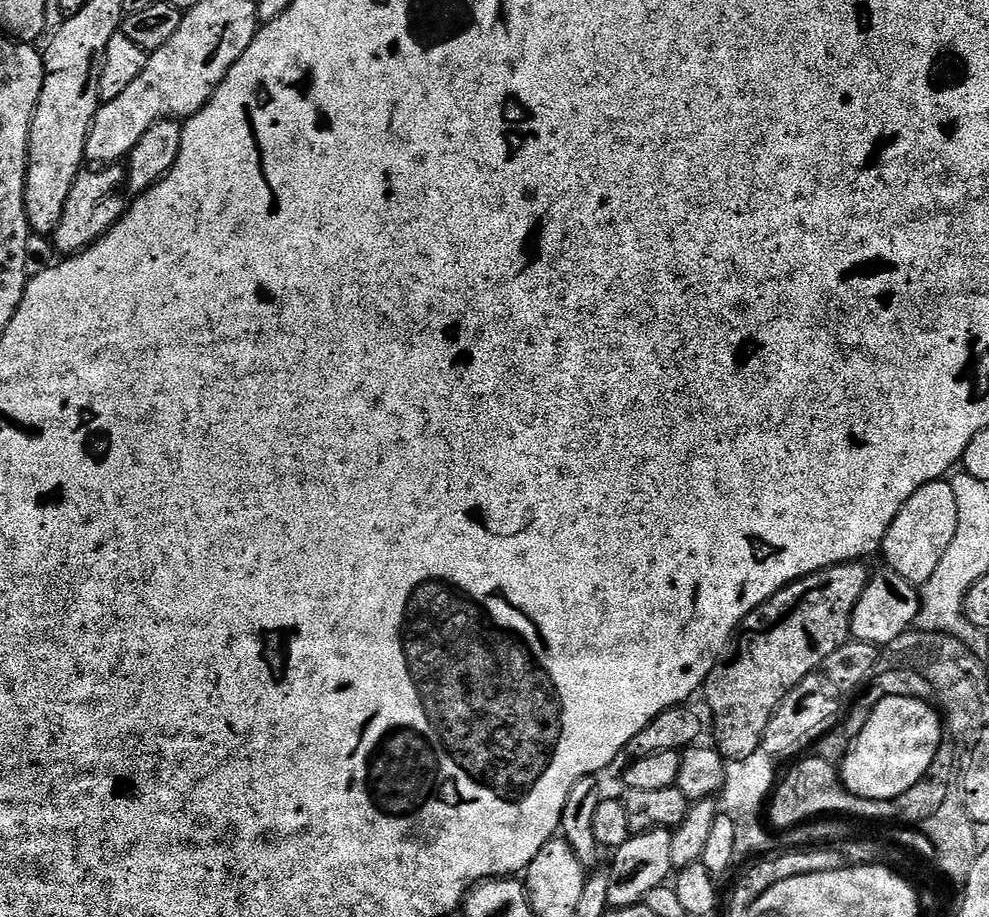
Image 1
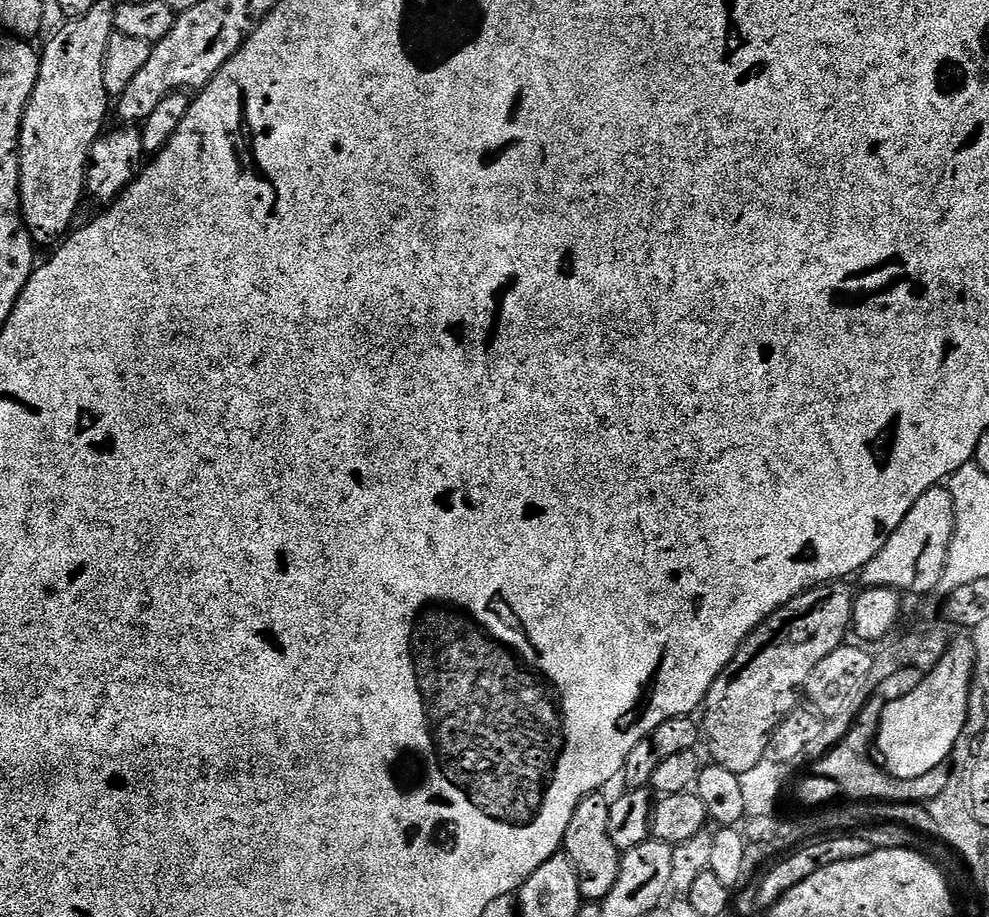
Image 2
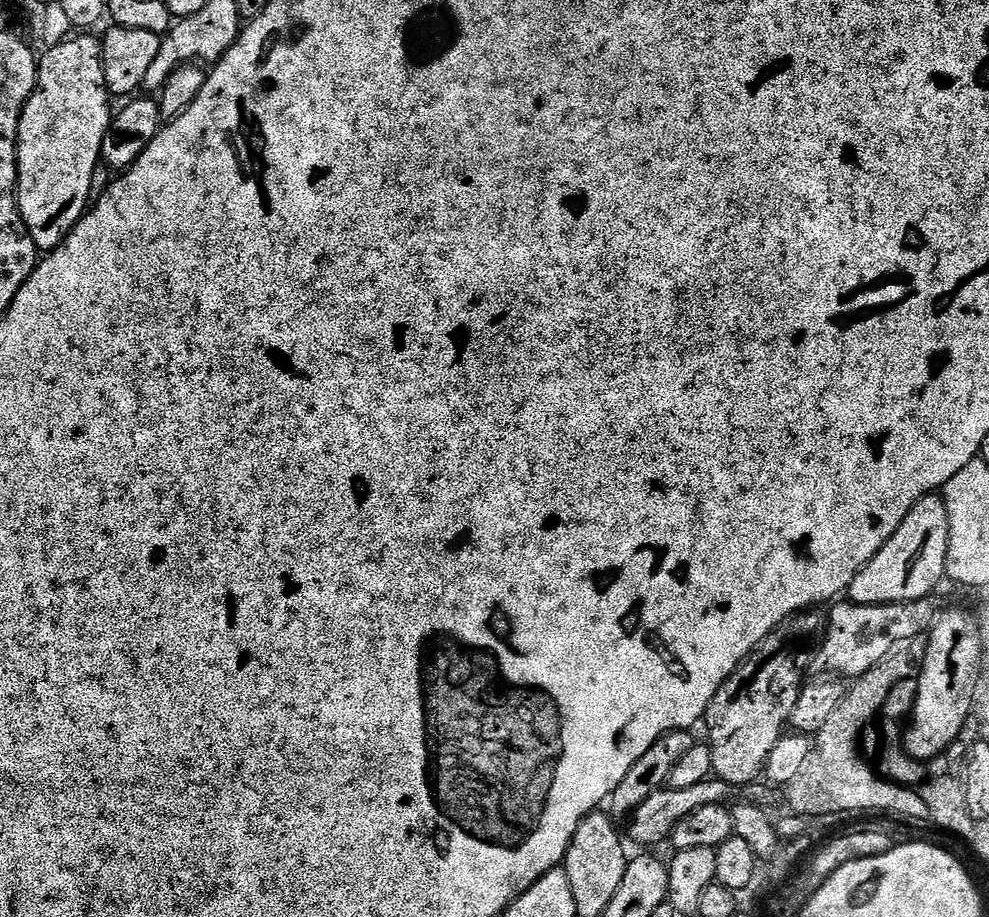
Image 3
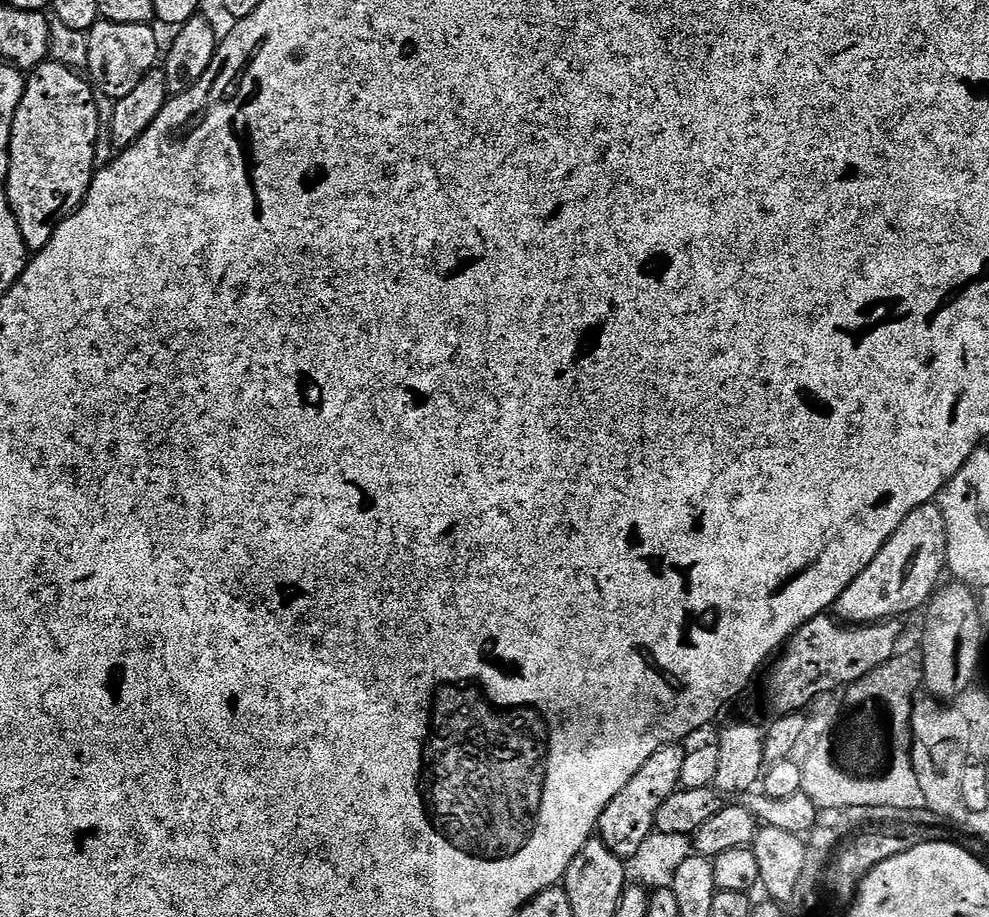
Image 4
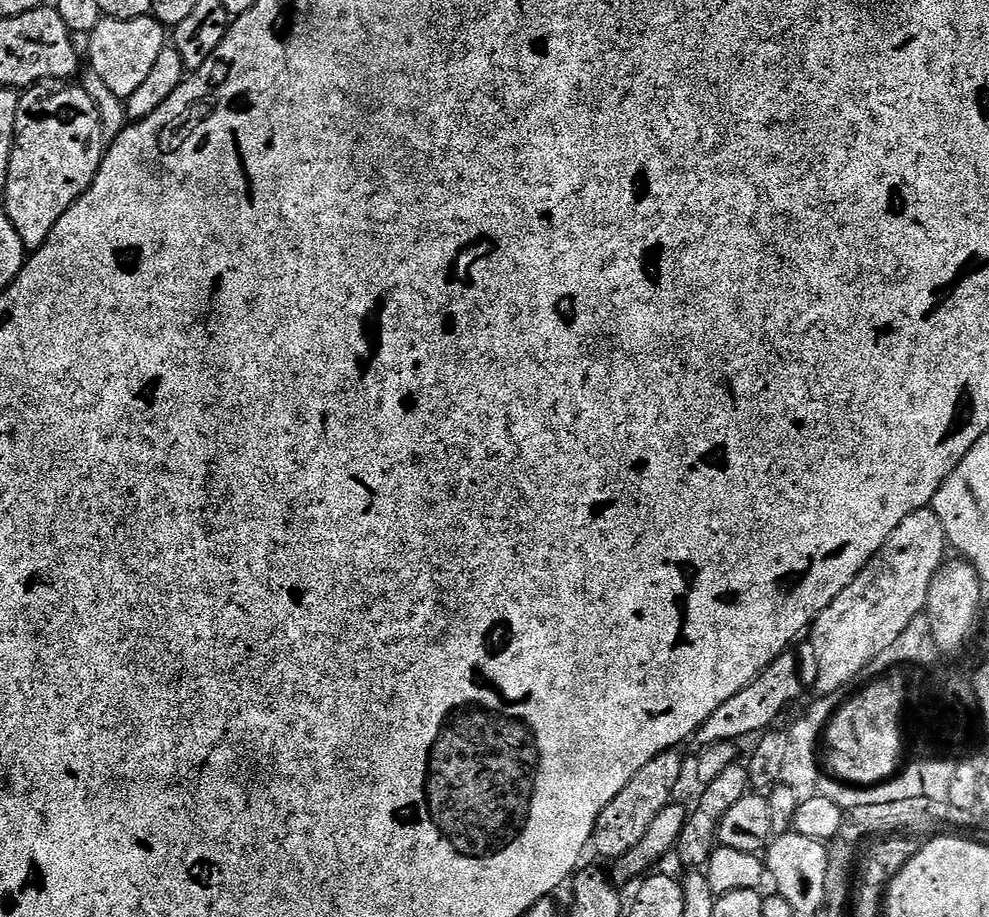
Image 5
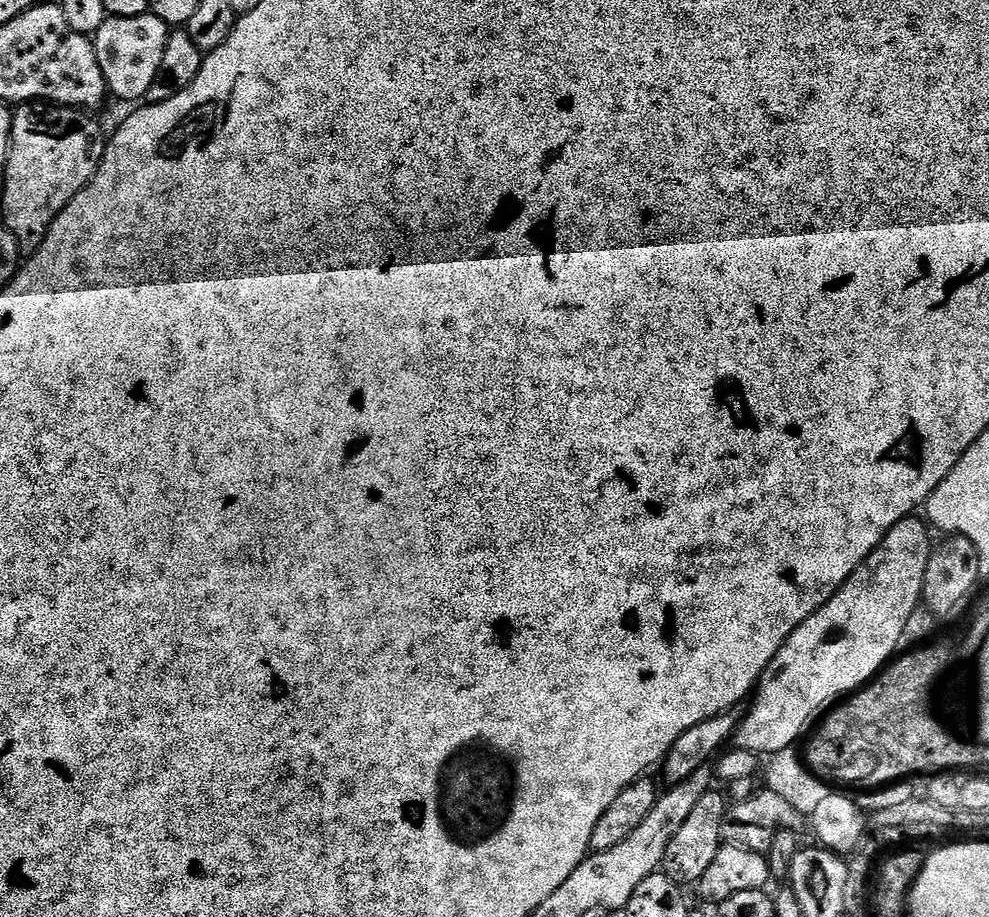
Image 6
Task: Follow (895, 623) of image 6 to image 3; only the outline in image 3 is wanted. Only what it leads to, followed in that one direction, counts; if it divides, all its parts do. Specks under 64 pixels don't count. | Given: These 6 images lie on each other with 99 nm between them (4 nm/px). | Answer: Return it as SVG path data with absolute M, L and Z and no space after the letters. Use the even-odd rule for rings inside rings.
M943 495L924 496L902 518L902 526L874 554L874 558L854 578L846 593L854 604L905 604L927 600L932 591L945 579L950 520L946 514Z

